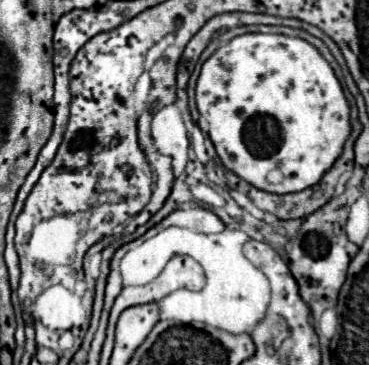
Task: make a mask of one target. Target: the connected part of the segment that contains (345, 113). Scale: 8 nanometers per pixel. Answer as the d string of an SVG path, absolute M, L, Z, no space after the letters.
M242 34L242 36L232 38L228 44L220 46L202 64L202 70L200 70L200 76L196 82L196 104L198 104L200 116L210 126L208 136L216 148L218 158L222 160L222 164L230 172L234 172L236 176L240 176L242 180L252 184L254 188L274 192L274 194L300 192L300 190L306 190L308 186L314 186L316 182L320 182L324 172L328 172L332 168L332 162L336 162L336 158L340 156L340 150L350 134L350 110L348 110L348 102L342 92L342 86L340 86L338 78L334 76L334 70L330 68L330 64L320 56L320 52L312 44L308 44L302 38L292 38L292 36L284 36L284 34Z

